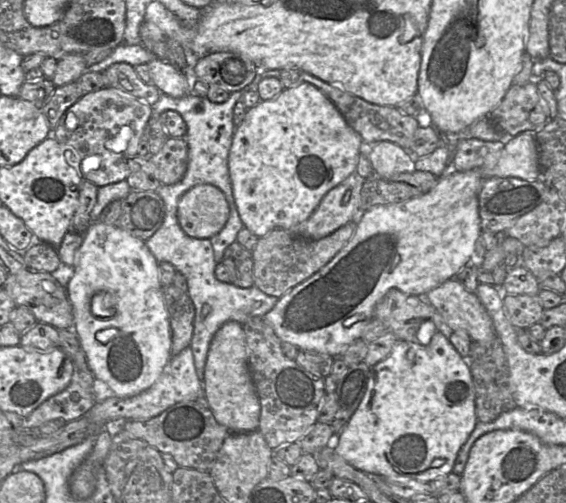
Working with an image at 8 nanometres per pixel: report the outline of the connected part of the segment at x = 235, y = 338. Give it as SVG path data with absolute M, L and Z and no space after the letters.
M228 321L216 332L209 348L204 376L204 396L217 422L230 432L258 430L260 402L249 371L242 324Z

